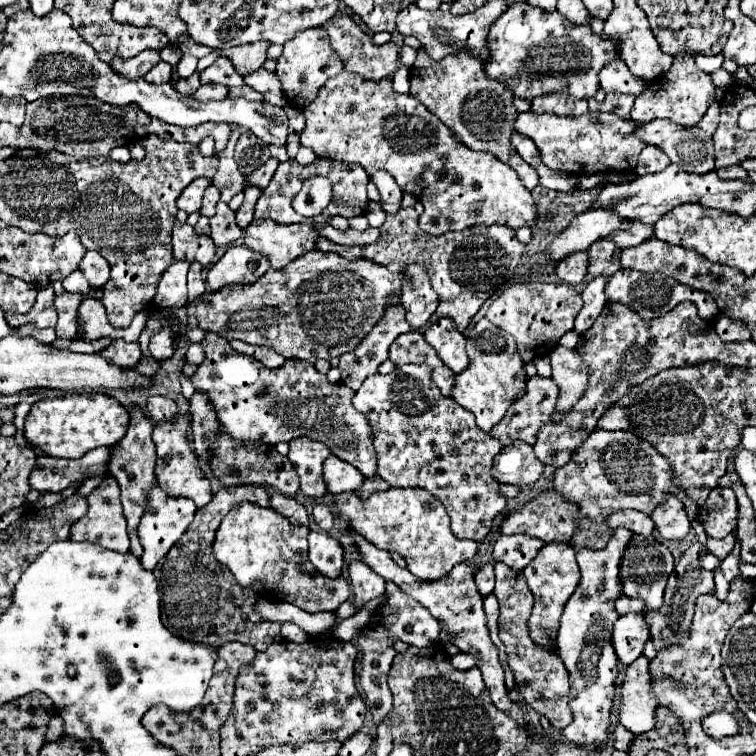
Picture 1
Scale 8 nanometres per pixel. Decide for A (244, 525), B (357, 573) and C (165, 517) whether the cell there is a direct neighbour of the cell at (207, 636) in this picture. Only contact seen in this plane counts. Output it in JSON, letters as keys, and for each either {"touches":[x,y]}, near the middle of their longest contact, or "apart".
{"A":{"touches":[227,566]},"B":"apart","C":{"touches":[176,541]}}

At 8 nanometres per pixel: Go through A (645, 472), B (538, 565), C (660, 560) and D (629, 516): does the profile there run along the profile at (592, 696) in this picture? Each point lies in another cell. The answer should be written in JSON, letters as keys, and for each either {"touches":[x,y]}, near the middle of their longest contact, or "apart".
{"A":{"touches":[597,549]},"B":{"touches":[567,600]},"C":{"touches":[619,565]},"D":{"touches":[625,528]}}

